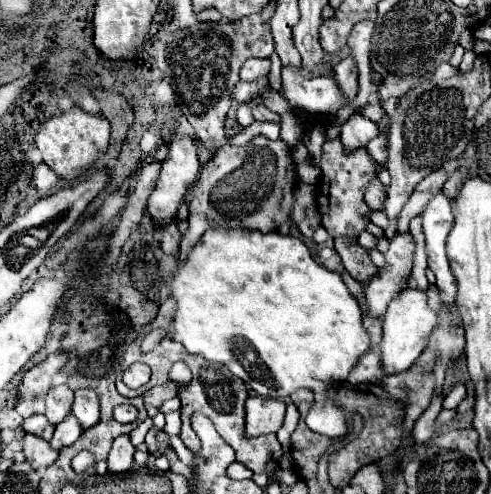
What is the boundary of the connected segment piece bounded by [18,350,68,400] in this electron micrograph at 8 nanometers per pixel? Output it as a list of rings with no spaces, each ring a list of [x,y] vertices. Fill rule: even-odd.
[[[58,350],[50,354],[44,362],[32,366],[30,370],[24,372],[24,378],[18,386],[18,400],[28,400],[32,396],[38,396],[46,392],[52,386],[52,378],[62,370],[62,366],[68,362],[68,354]]]

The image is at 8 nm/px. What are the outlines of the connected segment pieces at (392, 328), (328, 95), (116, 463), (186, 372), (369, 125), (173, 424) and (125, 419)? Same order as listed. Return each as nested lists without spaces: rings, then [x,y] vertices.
[[[408,288],[408,290],[402,290],[390,302],[382,322],[384,322],[384,336],[380,342],[380,350],[382,350],[384,372],[400,374],[400,372],[408,370],[418,360],[418,356],[424,352],[424,348],[428,346],[428,338],[438,324],[438,314],[428,306],[426,292],[422,292],[418,288]]]
[[[296,66],[282,68],[280,90],[292,110],[334,114],[348,104],[332,74],[310,78],[310,76],[304,76]]]
[[[118,436],[112,444],[112,450],[108,454],[108,472],[110,474],[124,474],[132,468],[132,462],[134,462],[134,446],[130,444],[130,438],[128,436]]]
[[[177,362],[172,366],[169,377],[174,382],[187,384],[192,379],[192,374],[184,362]]]
[[[352,114],[340,132],[340,142],[346,148],[346,152],[354,152],[362,146],[366,146],[372,138],[378,136],[378,126],[376,122],[368,120],[362,114]]]
[[[170,412],[166,414],[166,426],[164,426],[164,432],[174,436],[174,434],[180,434],[180,412]]]
[[[122,404],[122,406],[114,408],[114,418],[120,424],[128,424],[128,422],[134,422],[138,418],[138,410],[132,404]]]

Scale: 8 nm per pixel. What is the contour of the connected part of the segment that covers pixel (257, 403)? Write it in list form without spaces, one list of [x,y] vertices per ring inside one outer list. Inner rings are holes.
[[[248,396],[246,400],[246,436],[262,436],[278,432],[284,422],[286,404],[262,396]]]

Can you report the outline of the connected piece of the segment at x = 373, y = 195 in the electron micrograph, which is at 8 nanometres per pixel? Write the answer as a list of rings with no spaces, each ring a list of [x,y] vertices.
[[[374,178],[370,182],[368,194],[366,194],[366,202],[368,202],[370,210],[382,210],[384,208],[384,200],[386,200],[386,186],[378,178]]]

